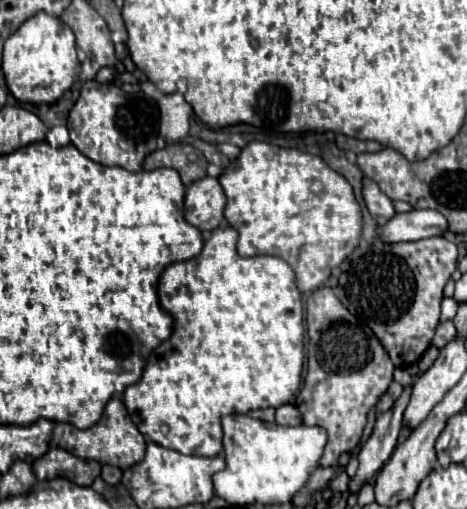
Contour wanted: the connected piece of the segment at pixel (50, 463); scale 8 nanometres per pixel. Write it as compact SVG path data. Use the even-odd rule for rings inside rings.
M51 448L45 456L33 462L37 480L69 478L79 486L91 486L101 474L101 464L95 460L81 460L63 448Z

